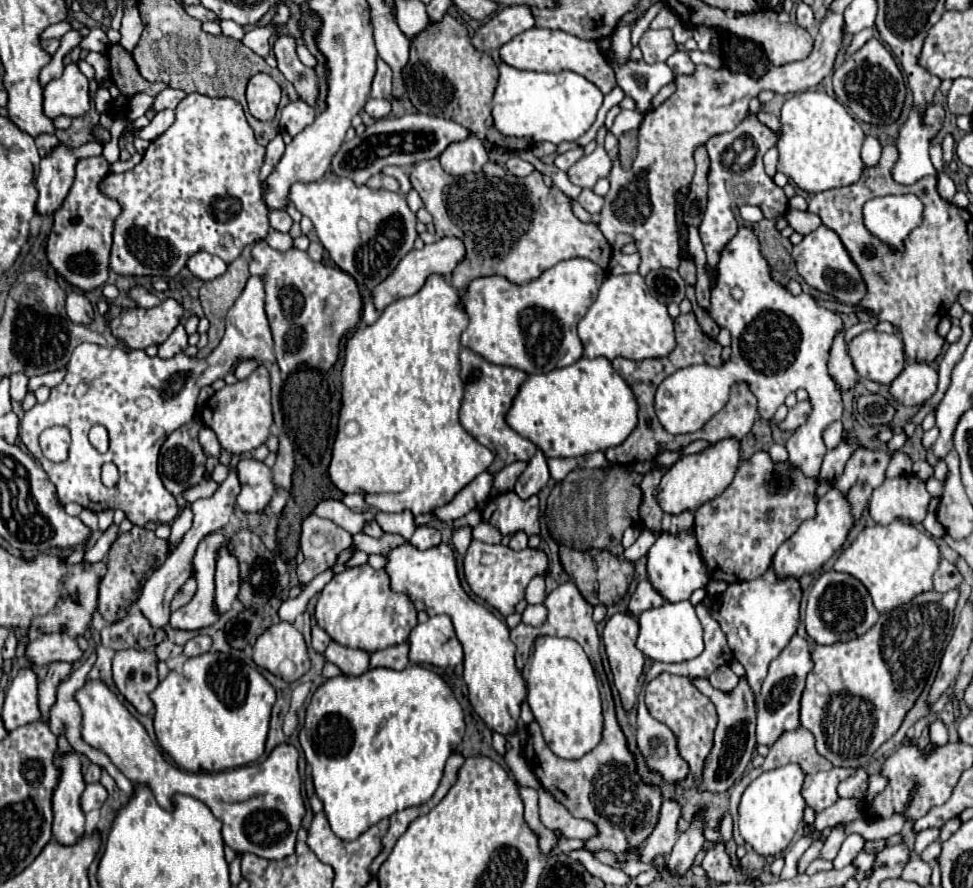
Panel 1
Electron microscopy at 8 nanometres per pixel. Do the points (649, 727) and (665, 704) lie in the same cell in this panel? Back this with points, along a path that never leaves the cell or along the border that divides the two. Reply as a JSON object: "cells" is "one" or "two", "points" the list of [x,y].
{"cells":"two","points":[[642,689],[649,714],[663,722],[663,724],[670,726],[671,730],[674,731],[675,736],[678,738],[679,752],[689,763],[691,773]]}

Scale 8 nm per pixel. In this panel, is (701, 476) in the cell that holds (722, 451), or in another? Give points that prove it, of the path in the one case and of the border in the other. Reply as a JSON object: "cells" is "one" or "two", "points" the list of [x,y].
{"cells":"one","points":[[722,462]]}

